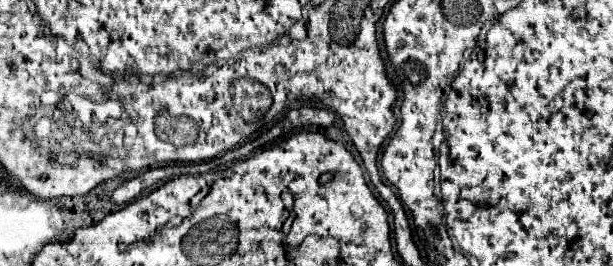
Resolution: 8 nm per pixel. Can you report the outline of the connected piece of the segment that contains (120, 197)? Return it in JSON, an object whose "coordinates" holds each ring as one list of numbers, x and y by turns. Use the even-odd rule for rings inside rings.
{"coordinates":[[132,178,132,180,120,184,120,186,114,190,112,200,114,200,116,204,126,204,126,202,134,200,134,198,140,194,140,190,142,190,142,182,140,182,138,178]]}

